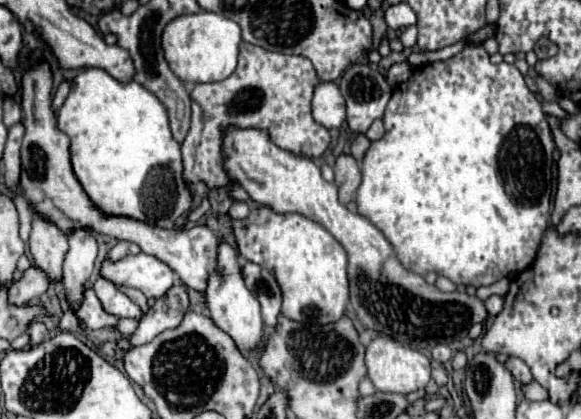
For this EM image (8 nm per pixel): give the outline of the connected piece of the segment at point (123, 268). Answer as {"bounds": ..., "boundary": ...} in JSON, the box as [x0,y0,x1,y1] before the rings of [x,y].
{"bounds":[100,255,174,299],"boundary":[[[128,255],[116,263],[104,261],[100,275],[112,283],[140,289],[146,297],[158,299],[174,285],[174,271],[154,255]]]}

